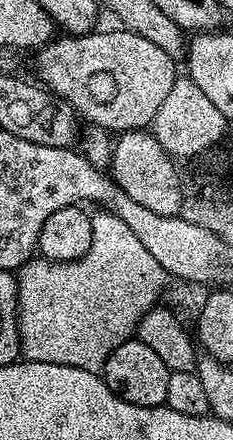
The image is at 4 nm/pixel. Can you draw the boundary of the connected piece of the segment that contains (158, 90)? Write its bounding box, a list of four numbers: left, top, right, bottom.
[35,29,177,133]

